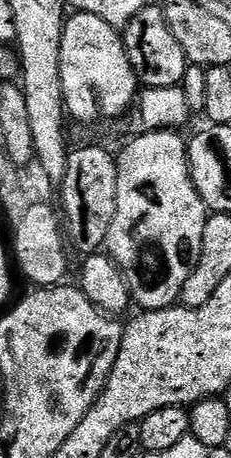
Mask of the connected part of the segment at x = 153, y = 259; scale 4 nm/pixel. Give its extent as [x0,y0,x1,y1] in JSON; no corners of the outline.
[104,130,207,312]

